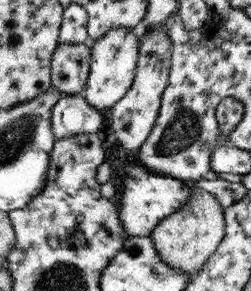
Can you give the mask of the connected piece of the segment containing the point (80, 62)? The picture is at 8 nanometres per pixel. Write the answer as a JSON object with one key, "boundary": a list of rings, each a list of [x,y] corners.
{"boundary":[[[89,43],[59,45],[52,67],[53,90],[63,96],[83,95],[89,81],[92,62]]]}

